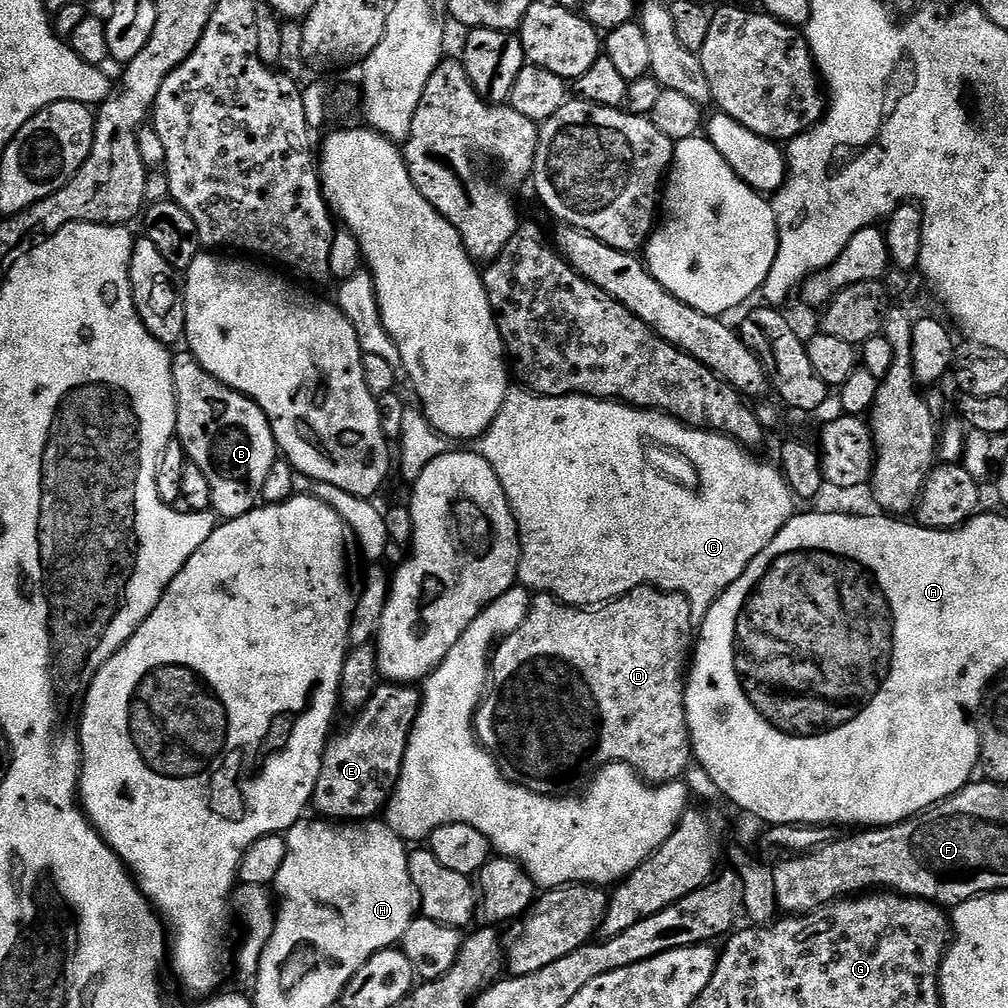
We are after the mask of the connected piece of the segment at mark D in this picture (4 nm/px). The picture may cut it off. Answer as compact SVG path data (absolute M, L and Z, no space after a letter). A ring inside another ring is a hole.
M645 586L636 588L633 592L627 592L617 600L610 600L607 604L593 607L591 610L562 604L555 596L533 595L526 622L522 622L522 626L518 626L514 634L503 637L495 645L490 661L490 683L480 707L476 709L476 738L487 752L498 753L496 765L500 767L507 780L543 796L571 797L585 787L593 770L602 769L608 764L629 764L653 786L679 781L694 760L688 734L688 715L684 705L686 673L689 671L690 657L693 652L692 607L681 592L662 592L658 588Z

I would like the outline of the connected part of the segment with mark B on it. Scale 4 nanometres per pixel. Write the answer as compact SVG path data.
M187 350L178 351L172 357L172 373L176 387L176 434L175 439L183 446L189 461L206 474L212 491L211 511L225 521L236 520L252 511L261 503L266 477L278 459L276 439L266 414L256 403L236 392L230 386L218 382Z

